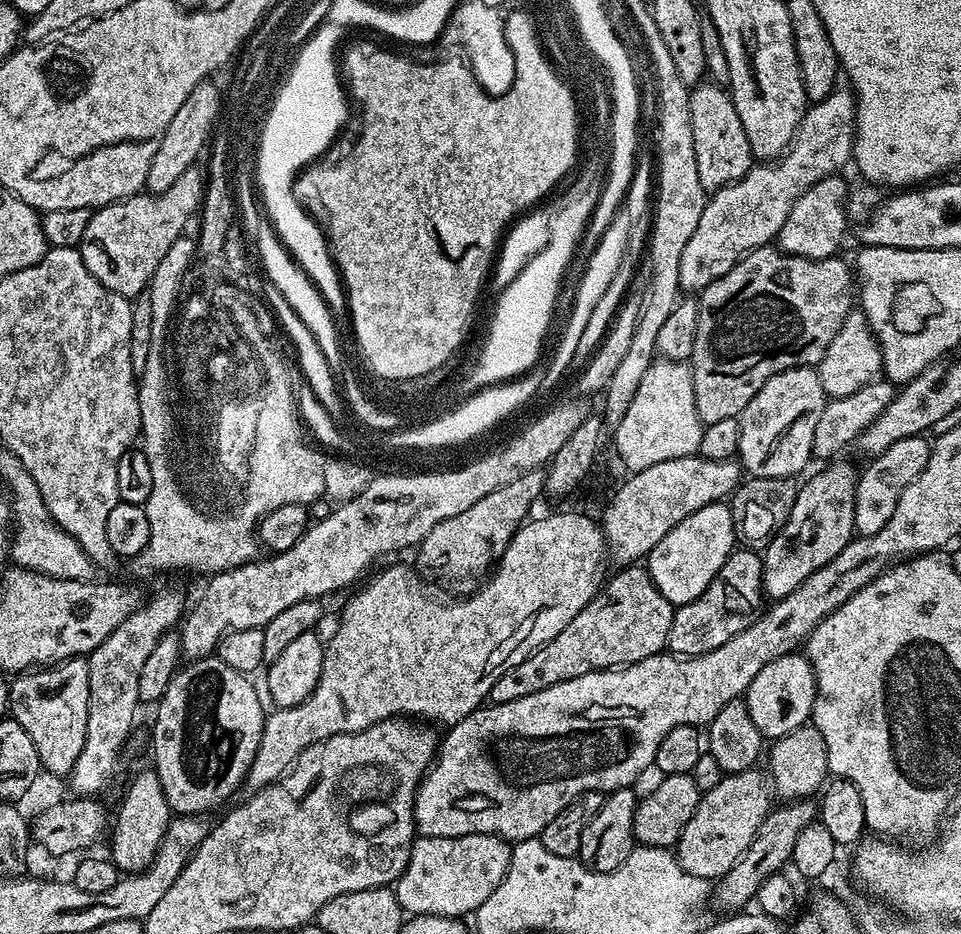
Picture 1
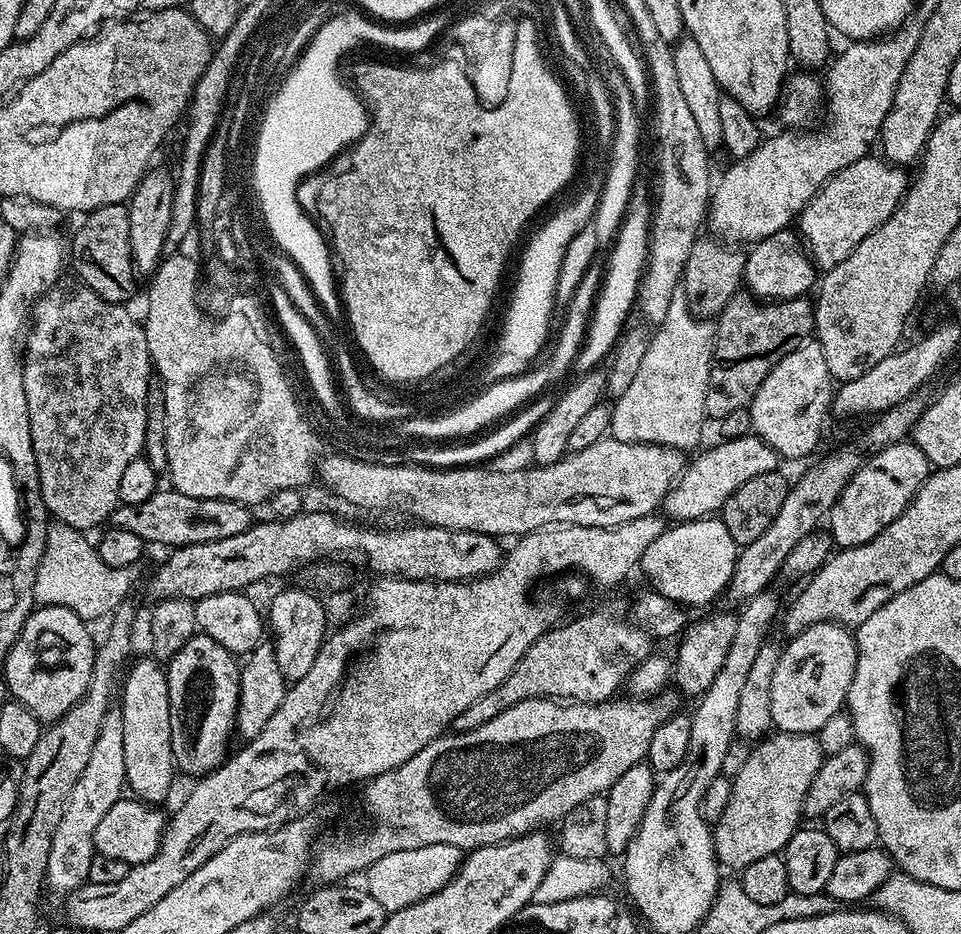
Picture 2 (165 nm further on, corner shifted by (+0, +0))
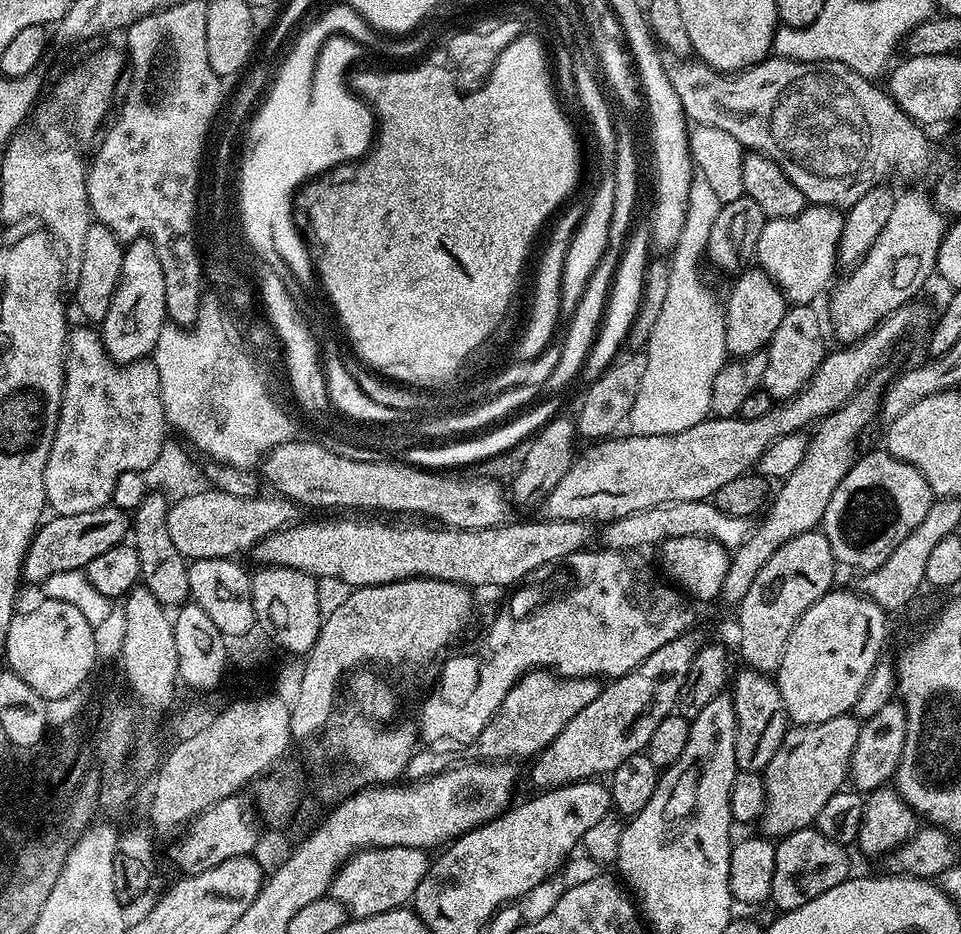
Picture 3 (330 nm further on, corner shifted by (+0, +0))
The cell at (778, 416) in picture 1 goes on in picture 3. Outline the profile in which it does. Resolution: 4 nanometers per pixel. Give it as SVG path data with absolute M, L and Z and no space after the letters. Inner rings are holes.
M812 304L789 307L778 330L774 330L774 338L768 343L766 349L768 361L762 388L772 395L773 401L791 400L797 396L824 361L826 355L824 332L820 329L820 316L814 309Z

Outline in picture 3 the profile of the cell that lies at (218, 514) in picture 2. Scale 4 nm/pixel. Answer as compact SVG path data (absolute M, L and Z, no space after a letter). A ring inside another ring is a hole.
M109 506L90 510L86 514L53 515L41 523L30 542L28 552L24 555L23 579L40 586L46 578L50 578L50 574L87 569L88 564L98 558L98 554L110 550L110 546L125 543L129 536L130 516L120 508Z

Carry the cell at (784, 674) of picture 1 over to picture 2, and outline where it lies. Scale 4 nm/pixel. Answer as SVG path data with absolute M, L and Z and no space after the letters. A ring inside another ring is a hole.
M825 622L823 624L812 624L804 632L799 632L796 636L791 637L783 645L780 657L778 658L778 666L774 669L774 683L770 685L770 718L773 725L782 732L802 732L805 734L816 734L822 726L826 726L826 722L830 722L830 718L834 718L836 712L841 711L845 707L848 691L850 690L850 682L854 678L854 670L856 669L856 637L843 624L833 624Z

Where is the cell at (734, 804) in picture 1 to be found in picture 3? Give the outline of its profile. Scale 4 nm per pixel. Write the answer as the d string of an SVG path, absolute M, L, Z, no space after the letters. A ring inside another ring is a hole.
M849 714L830 718L830 722L796 726L784 735L778 754L770 758L762 773L766 798L758 827L765 837L783 838L815 825L818 810L822 810L834 793L845 787L860 726L861 721Z

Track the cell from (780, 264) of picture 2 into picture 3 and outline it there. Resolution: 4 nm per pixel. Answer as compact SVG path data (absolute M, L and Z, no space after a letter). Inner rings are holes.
M758 266L749 267L735 277L726 299L724 325L726 326L726 350L732 358L743 358L755 352L764 352L774 338L782 318L790 307L782 290Z

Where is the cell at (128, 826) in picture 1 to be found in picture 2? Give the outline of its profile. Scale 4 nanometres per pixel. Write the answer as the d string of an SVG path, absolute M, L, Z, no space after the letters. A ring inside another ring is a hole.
M147 659L131 661L132 669L122 680L124 689L121 687L118 692L118 707L122 714L122 751L126 762L127 787L135 799L160 806L172 792L172 779L178 776L178 769L174 746L170 742L168 674L161 661Z

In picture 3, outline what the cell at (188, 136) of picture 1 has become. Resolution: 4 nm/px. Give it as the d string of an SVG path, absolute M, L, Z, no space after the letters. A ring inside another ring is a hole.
M147 238L133 240L124 248L122 270L110 298L110 310L106 310L106 318L98 328L104 348L115 364L133 364L135 360L151 357L167 320L166 274L156 244Z

